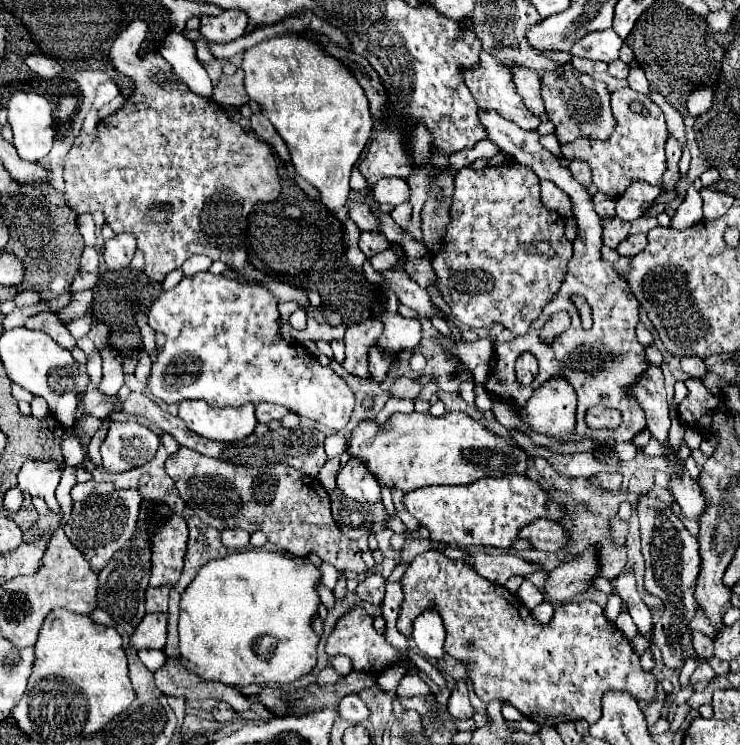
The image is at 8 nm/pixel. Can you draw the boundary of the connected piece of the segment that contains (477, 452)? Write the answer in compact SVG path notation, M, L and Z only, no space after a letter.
M394 413L384 427L378 427L374 421L362 421L354 429L346 451L350 451L352 457L360 457L380 483L384 483L386 487L398 485L402 493L410 493L428 485L470 485L484 477L528 471L528 453L522 447L518 447L510 439L498 437L466 413L444 413L442 417L432 417L430 413Z

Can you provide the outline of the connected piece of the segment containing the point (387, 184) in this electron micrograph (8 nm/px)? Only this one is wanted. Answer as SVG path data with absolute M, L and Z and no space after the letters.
M390 177L390 179L380 179L374 187L372 193L376 197L378 203L390 203L390 205L400 205L404 201L410 199L410 187L406 181L398 179L398 177Z

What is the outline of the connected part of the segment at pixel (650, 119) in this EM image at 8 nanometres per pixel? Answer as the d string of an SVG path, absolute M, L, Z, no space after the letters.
M630 87L612 93L612 113L616 119L616 129L608 141L576 139L574 143L562 145L562 153L566 157L578 157L582 161L588 161L592 167L594 185L600 193L606 193L610 197L622 195L630 187L632 179L644 179L650 185L660 187L662 175L666 171L664 145L670 139L664 113L646 95L636 93Z

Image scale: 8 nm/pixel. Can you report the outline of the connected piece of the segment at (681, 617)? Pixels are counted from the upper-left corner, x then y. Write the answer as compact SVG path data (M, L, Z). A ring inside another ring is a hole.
M650 495L640 497L638 501L638 517L640 517L640 533L642 533L642 555L646 559L646 589L664 601L664 615L654 625L652 639L660 647L666 657L666 641L678 639L678 631L686 629L692 621L692 615L700 611L698 601L694 599L698 573L700 573L700 553L698 539L688 533L684 523L658 499Z

